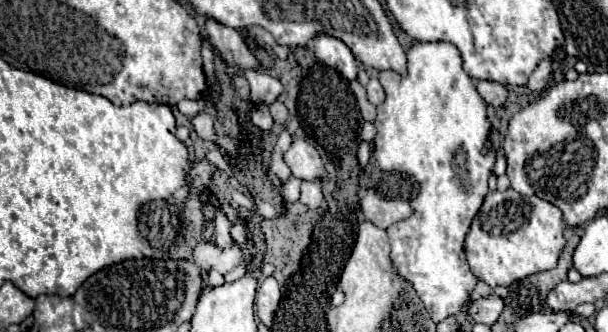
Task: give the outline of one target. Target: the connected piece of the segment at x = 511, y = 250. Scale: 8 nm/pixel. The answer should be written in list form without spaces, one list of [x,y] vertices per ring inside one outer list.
[[[513,189],[503,193],[487,193],[479,213],[475,215],[465,237],[465,255],[471,273],[485,281],[491,289],[497,285],[511,285],[517,279],[529,277],[537,271],[547,271],[557,265],[559,253],[565,245],[561,211],[535,195],[523,197]]]

